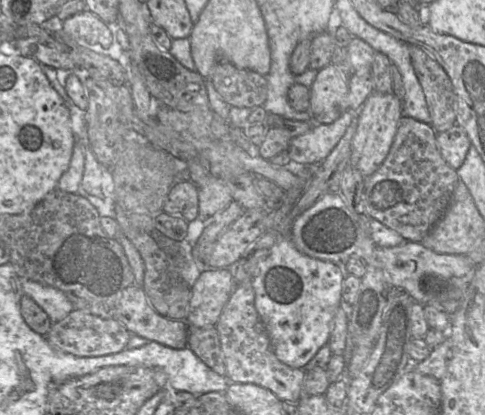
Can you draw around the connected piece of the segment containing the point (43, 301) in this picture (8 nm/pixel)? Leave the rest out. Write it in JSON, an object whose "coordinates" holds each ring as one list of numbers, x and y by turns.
{"coordinates":[[22,279,24,295,31,298,49,317,52,324,64,319,74,307,67,296,57,288]]}

